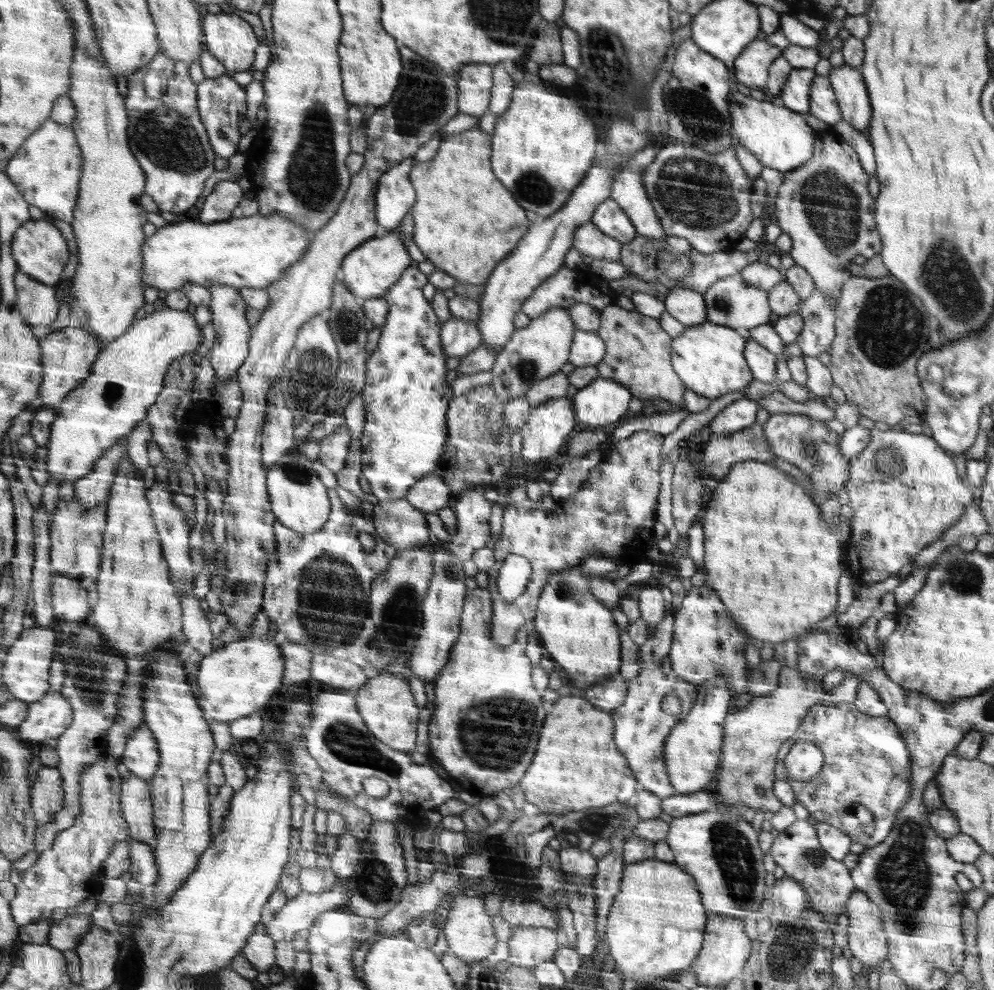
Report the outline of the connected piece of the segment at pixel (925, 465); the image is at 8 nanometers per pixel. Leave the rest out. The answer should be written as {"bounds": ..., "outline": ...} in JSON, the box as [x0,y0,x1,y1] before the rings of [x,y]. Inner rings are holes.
{"bounds":[845,429,972,588],"outline":[[[870,429],[870,442],[851,459],[851,474],[845,489],[850,498],[849,506],[854,515],[845,551],[847,572],[856,580],[858,588],[870,588],[890,577],[898,576],[901,568],[914,561],[918,553],[935,543],[944,531],[955,526],[964,514],[964,508],[972,502],[972,490],[960,480],[954,460],[946,454],[933,437],[900,430],[881,431]]]}

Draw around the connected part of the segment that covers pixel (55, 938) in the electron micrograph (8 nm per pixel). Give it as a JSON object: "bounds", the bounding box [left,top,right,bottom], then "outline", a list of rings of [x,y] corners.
{"bounds":[50,914,93,952],"outline":[[[73,914],[68,915],[65,919],[53,923],[51,928],[50,944],[54,948],[66,952],[80,946],[84,937],[92,931],[93,923],[91,914]]]}

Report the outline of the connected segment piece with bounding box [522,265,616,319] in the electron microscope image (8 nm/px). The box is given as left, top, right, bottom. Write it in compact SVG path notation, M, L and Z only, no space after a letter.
M585 265L575 269L569 269L566 266L560 267L560 270L550 275L540 286L532 291L531 296L528 296L526 302L523 303L522 311L531 319L539 317L552 307L564 307L578 303L586 303L601 311L604 307L614 303L615 294L609 286L609 281L603 279L592 272Z

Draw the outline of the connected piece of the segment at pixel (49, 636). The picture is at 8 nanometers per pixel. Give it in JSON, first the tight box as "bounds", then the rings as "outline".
{"bounds":[3,625,58,704],"outline":[[[36,625],[32,629],[25,630],[7,654],[3,670],[4,684],[10,688],[8,694],[11,698],[32,704],[43,700],[49,694],[50,685],[52,685],[50,684],[52,663],[56,658],[56,644],[58,644],[58,638],[52,627],[39,628]]]}

